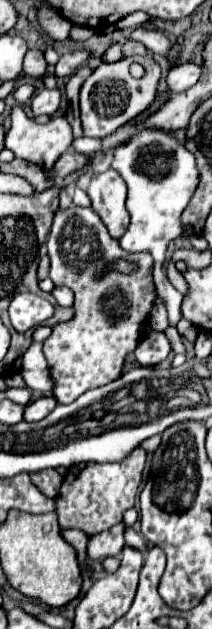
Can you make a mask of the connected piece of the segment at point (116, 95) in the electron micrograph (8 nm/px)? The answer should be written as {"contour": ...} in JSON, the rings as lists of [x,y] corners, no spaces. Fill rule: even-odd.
{"contour":[[[130,56],[112,64],[100,64],[92,76],[82,84],[80,90],[80,112],[82,112],[82,128],[84,136],[104,138],[116,132],[120,126],[134,120],[138,114],[148,110],[156,100],[156,88],[160,82],[160,66],[152,56]],[[130,64],[142,64],[146,68],[144,78],[130,76]]]}

